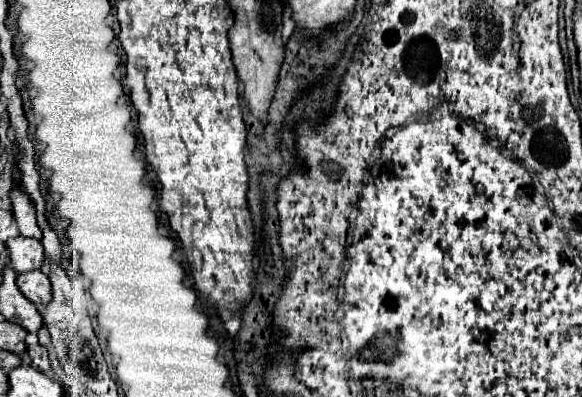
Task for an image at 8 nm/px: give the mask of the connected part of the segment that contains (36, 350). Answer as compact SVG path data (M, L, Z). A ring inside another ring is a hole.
M31 344L31 346L27 348L27 354L29 354L31 360L33 360L33 364L31 364L33 368L49 374L51 364L49 364L49 358L47 358L47 348L43 348L41 344Z

